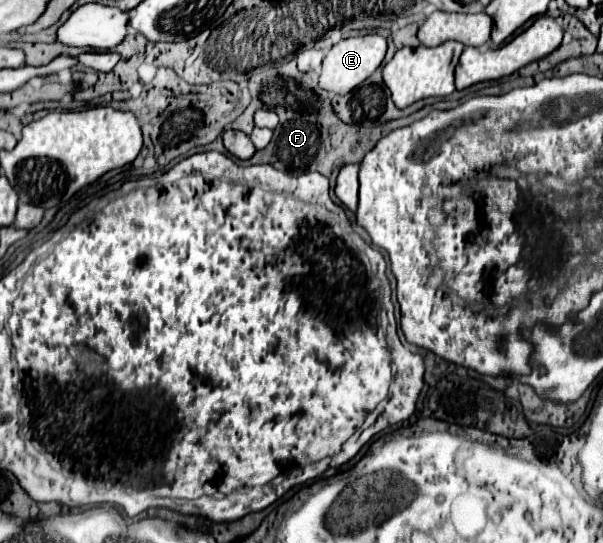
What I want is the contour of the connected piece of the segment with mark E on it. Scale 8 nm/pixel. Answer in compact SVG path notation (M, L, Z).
M366 34L366 36L340 40L338 44L330 48L326 58L322 60L322 74L320 74L318 86L334 94L348 94L352 88L364 82L382 64L384 54L386 54L386 38L378 34Z

